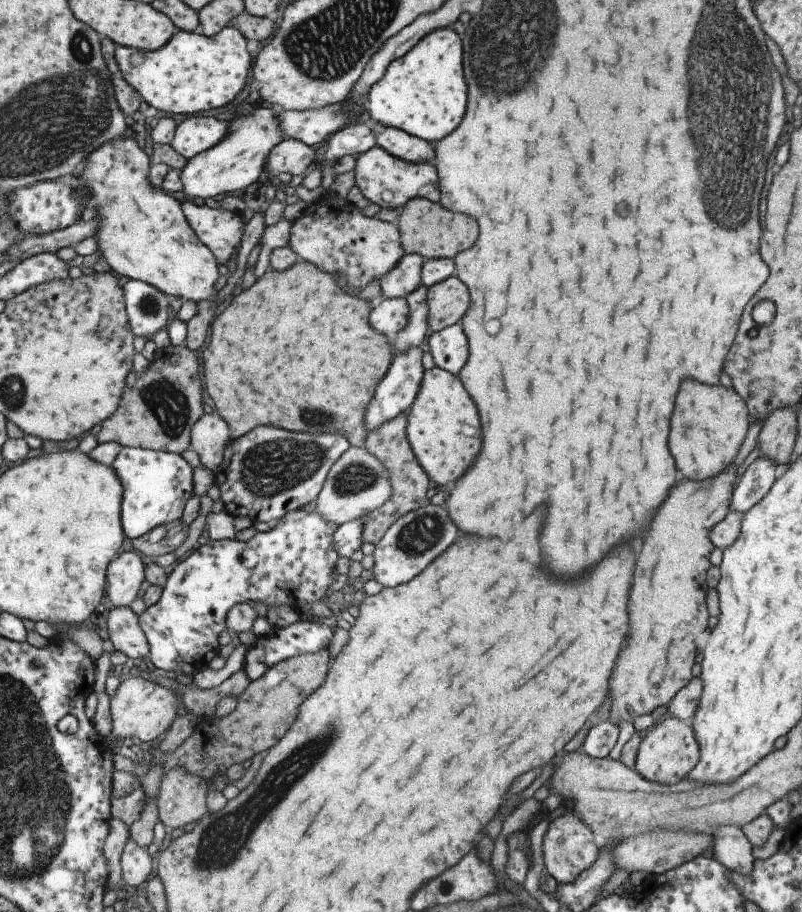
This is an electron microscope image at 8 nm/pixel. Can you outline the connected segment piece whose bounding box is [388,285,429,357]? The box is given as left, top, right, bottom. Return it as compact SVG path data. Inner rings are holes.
M421 285L405 298L408 304L408 324L396 336L388 338L392 346L392 356L398 356L404 350L420 348L428 330L428 304L426 300L428 287Z

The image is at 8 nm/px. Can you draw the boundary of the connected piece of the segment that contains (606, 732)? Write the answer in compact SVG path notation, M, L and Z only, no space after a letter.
M606 721L595 724L588 730L582 752L594 759L607 758L616 746L619 738L619 727Z

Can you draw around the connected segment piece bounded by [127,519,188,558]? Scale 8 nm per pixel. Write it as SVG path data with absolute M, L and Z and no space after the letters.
M179 519L170 524L158 526L130 540L127 547L132 547L151 558L157 558L180 548L186 536L188 536L188 525Z

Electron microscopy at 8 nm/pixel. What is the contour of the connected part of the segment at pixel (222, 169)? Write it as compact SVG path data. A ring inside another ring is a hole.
M254 108L250 114L242 114L239 118L230 122L228 133L221 142L216 146L196 154L193 158L185 161L184 168L179 172L180 180L182 180L182 192L186 195L185 200L194 200L195 198L202 198L204 201L207 198L213 198L218 194L225 194L226 192L232 193L236 190L246 189L253 183L256 183L264 175L264 164L268 160L270 150L280 144L284 138L284 132L276 126L274 114L270 108Z

